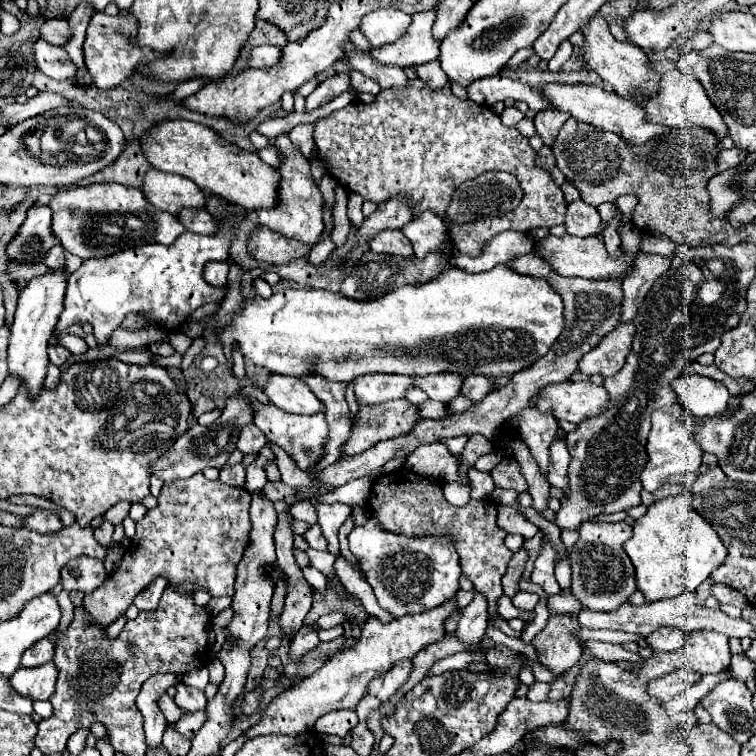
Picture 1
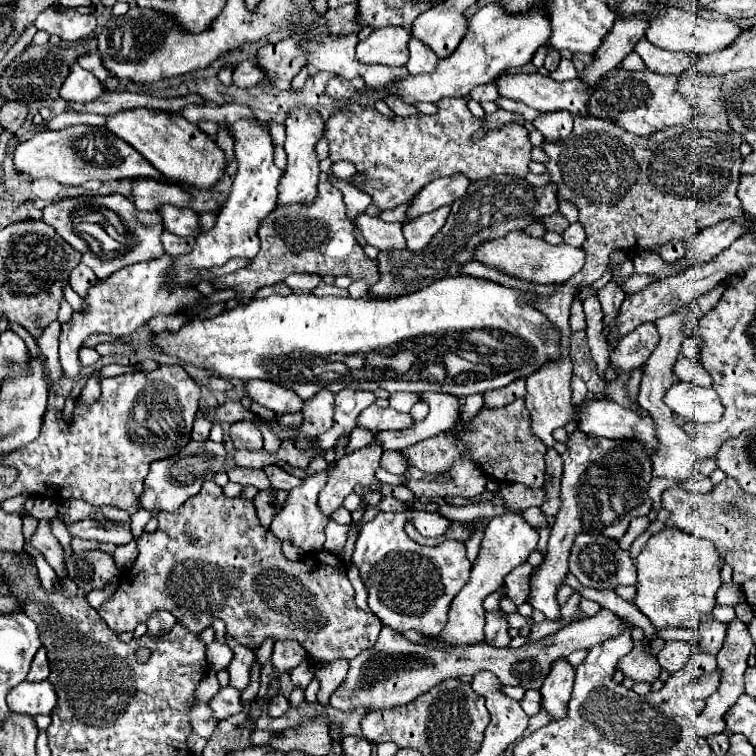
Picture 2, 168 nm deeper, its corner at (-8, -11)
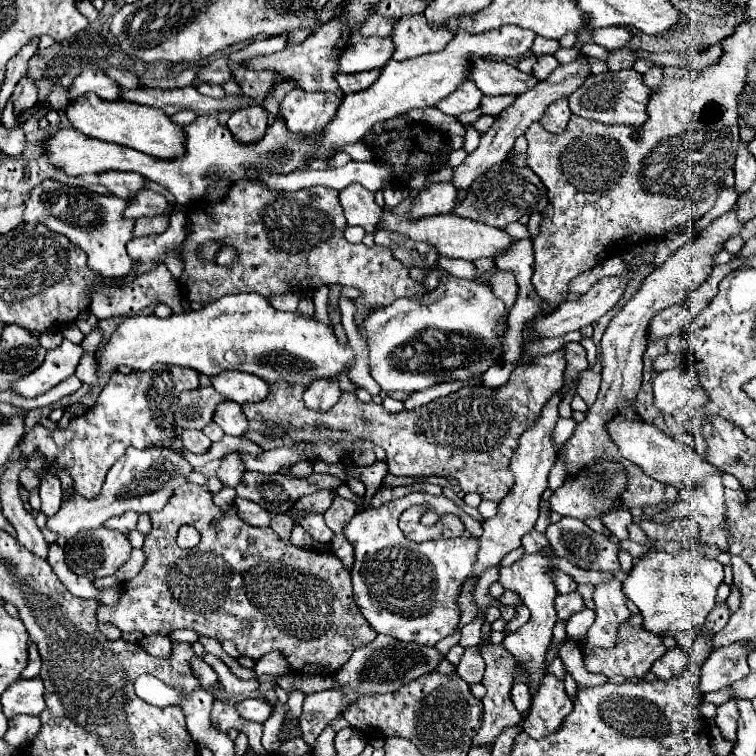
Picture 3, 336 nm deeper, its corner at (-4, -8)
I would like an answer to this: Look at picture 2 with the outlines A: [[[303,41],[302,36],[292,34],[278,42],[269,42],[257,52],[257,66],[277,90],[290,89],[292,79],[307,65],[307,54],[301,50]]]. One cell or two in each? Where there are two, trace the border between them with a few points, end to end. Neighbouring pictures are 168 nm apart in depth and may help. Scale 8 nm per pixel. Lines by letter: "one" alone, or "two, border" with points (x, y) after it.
A: one

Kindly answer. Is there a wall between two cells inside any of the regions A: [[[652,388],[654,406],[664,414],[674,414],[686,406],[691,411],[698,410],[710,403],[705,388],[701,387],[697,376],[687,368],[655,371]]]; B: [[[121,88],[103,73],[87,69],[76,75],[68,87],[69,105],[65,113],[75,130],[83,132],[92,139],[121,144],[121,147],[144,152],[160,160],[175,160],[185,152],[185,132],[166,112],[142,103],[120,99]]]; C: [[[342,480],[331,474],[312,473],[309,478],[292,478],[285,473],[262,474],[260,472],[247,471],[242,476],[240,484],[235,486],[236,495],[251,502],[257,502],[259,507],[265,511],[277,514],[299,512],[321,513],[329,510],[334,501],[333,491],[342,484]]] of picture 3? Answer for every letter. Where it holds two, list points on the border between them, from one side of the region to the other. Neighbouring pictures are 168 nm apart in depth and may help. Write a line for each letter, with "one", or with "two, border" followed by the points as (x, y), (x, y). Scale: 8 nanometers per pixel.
A: one
B: two, border (119, 99), (106, 100), (94, 92), (85, 92), (69, 103)
C: two, border (333, 490), (329, 487), (323, 487), (312, 493), (307, 493), (290, 510)

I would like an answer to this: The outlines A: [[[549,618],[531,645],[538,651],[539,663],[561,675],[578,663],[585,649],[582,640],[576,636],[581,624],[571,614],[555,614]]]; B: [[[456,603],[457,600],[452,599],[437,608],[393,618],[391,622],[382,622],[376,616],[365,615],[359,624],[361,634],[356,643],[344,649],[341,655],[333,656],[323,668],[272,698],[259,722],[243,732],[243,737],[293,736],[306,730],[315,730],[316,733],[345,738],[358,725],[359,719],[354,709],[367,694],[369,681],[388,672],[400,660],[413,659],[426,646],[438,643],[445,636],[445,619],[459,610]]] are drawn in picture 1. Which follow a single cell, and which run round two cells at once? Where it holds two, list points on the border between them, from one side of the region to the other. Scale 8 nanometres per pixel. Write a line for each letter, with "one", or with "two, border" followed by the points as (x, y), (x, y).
A: one
B: two, border (353, 710), (340, 708), (328, 711), (314, 724), (313, 729)

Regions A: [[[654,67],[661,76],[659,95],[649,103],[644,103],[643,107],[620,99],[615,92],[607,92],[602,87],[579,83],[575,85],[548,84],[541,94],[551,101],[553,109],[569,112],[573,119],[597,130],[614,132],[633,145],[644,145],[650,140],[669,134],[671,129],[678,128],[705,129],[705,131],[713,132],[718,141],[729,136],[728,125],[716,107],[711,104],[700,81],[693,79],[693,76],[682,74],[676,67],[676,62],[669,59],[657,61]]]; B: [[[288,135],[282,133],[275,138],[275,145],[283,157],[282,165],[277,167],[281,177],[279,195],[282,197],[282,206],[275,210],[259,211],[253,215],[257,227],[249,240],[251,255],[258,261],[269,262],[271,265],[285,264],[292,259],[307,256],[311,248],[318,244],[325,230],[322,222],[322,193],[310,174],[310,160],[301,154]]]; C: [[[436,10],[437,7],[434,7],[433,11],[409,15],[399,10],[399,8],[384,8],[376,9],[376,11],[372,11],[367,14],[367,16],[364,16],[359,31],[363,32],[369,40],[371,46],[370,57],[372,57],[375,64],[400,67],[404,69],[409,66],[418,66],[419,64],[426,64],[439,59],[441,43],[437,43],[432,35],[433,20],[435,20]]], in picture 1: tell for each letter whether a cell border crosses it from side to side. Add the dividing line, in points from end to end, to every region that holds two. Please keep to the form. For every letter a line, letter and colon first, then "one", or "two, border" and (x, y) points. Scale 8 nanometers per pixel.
A: two, border (643, 107), (646, 116), (650, 120), (671, 128)
B: two, border (257, 225), (264, 225), (290, 241), (301, 242), (310, 248)
C: two, border (412, 15), (411, 22), (402, 35), (393, 42), (371, 48)

